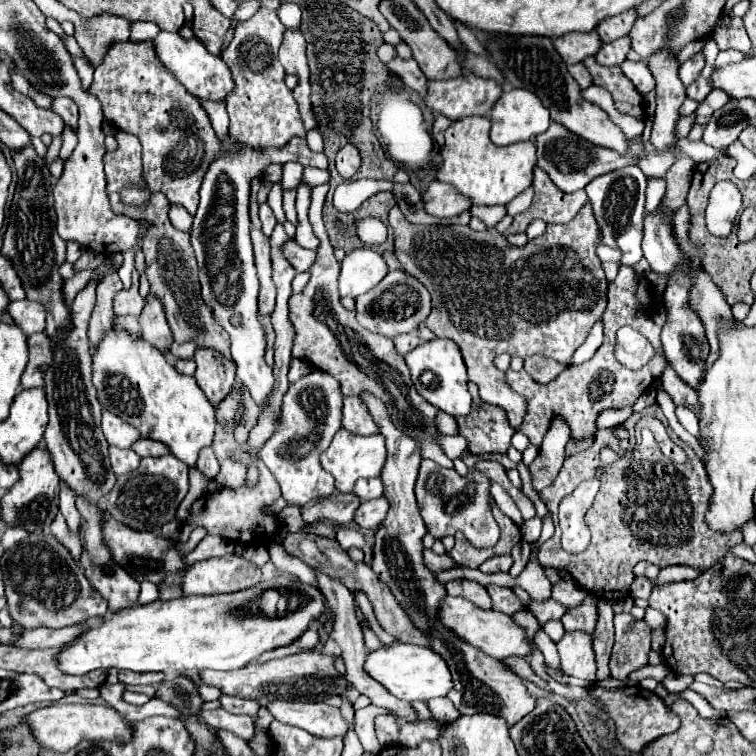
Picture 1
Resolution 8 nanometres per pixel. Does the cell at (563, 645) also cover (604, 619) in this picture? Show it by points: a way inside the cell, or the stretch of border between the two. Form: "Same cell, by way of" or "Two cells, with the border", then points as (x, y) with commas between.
Two cells, with the border (592, 633), (593, 641), (591, 641), (591, 643), (593, 644), (594, 652), (596, 655), (597, 681)

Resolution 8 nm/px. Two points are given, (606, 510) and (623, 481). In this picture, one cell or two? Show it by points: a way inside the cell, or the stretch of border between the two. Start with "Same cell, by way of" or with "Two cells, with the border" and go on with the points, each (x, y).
Same cell, by way of (615, 496)

